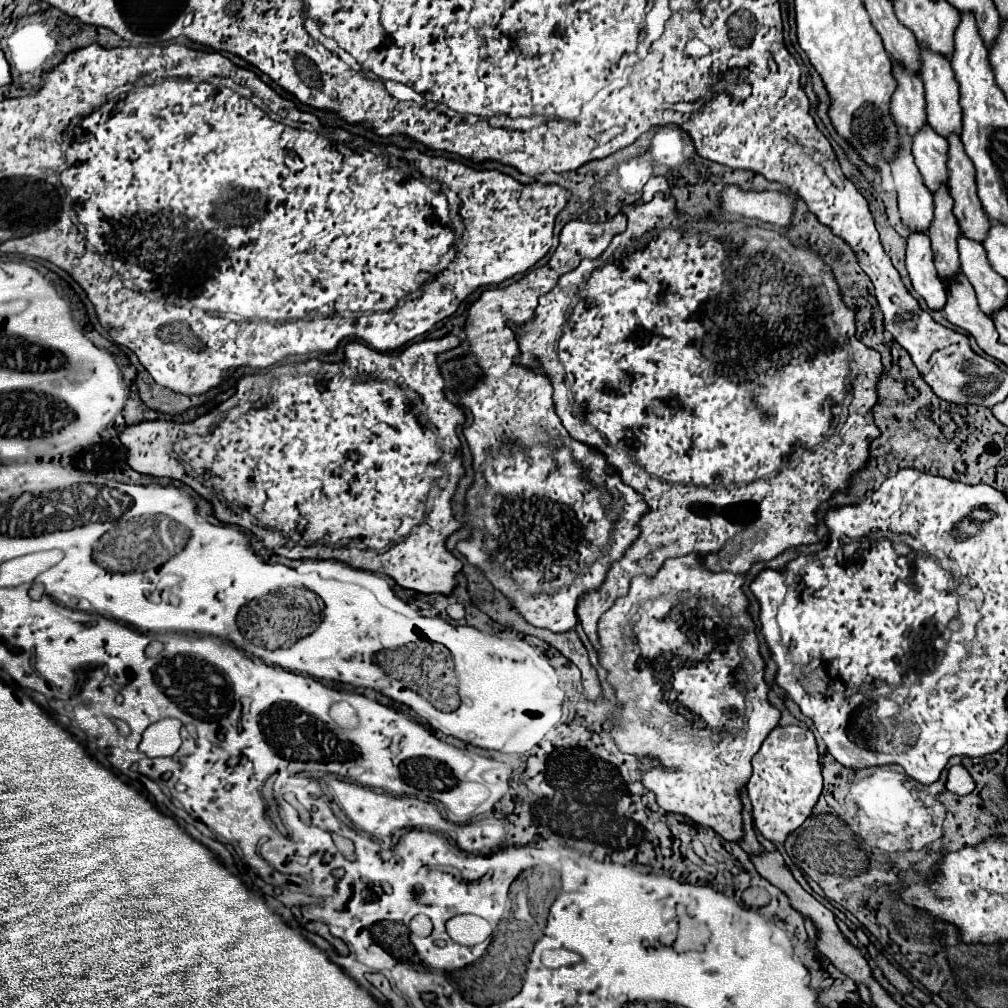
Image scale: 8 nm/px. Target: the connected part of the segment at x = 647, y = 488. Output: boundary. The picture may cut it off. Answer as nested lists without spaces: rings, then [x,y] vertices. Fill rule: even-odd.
[[[662,194],[654,196],[652,202],[624,206],[622,214],[628,220],[628,228],[624,230],[624,234],[618,234],[612,240],[612,244],[618,244],[618,248],[614,248],[614,252],[610,252],[610,256],[606,256],[606,260],[602,260],[602,264],[598,264],[598,268],[590,268],[590,272],[586,272],[586,276],[582,276],[584,282],[578,284],[578,290],[574,292],[574,300],[578,300],[578,302],[570,304],[570,288],[566,288],[566,284],[556,284],[548,294],[540,296],[538,306],[534,310],[534,316],[526,324],[518,324],[514,328],[514,334],[518,336],[516,338],[518,350],[520,350],[520,356],[514,360],[514,364],[534,368],[534,358],[538,358],[540,372],[546,374],[552,382],[556,412],[558,412],[564,428],[570,432],[570,436],[574,440],[580,440],[586,446],[602,452],[606,456],[608,468],[618,472],[618,476],[622,478],[622,482],[626,486],[634,488],[638,494],[642,494],[642,498],[648,506],[648,512],[638,520],[638,528],[640,528],[638,538],[624,552],[622,560],[616,560],[610,564],[606,580],[602,582],[602,586],[598,590],[586,590],[584,594],[580,594],[580,604],[578,604],[580,624],[582,624],[582,628],[584,628],[584,632],[586,632],[586,636],[594,648],[598,648],[598,632],[596,632],[598,618],[614,604],[616,598],[620,598],[628,592],[630,580],[634,576],[638,576],[638,574],[652,576],[654,572],[658,572],[660,564],[664,564],[664,560],[670,556],[680,556],[686,552],[706,552],[706,568],[710,568],[712,572],[718,572],[718,570],[746,572],[746,570],[750,570],[752,564],[768,562],[788,548],[820,542],[820,538],[816,536],[816,510],[818,510],[818,506],[822,502],[830,500],[836,490],[846,490],[852,474],[866,468],[868,458],[870,458],[870,450],[868,450],[870,442],[880,436],[880,430],[878,430],[874,416],[872,416],[872,408],[878,402],[878,380],[884,372],[882,362],[880,362],[880,354],[874,348],[864,346],[856,338],[850,340],[848,346],[856,346],[856,364],[858,364],[858,376],[854,378],[852,390],[850,390],[848,388],[850,360],[848,360],[848,354],[842,350],[842,344],[840,344],[840,328],[836,324],[836,310],[834,310],[838,298],[842,302],[842,296],[840,296],[840,288],[832,276],[832,270],[822,262],[822,258],[816,250],[796,248],[786,236],[782,236],[774,230],[764,230],[760,226],[748,226],[742,222],[726,222],[726,220],[718,220],[714,216],[708,216],[708,218],[682,216],[676,208],[676,198],[664,198]],[[666,220],[676,220],[676,224],[670,226],[670,222],[666,224]],[[562,370],[566,376],[566,384],[564,384]],[[788,460],[792,460],[790,468],[786,468]]]

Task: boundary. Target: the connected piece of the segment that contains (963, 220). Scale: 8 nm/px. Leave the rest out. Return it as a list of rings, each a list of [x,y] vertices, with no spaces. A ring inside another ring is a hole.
[[[958,136],[948,138],[950,144],[950,196],[954,198],[954,216],[958,218],[962,236],[984,242],[990,230],[990,220],[982,212],[982,204],[976,194],[974,164],[964,152]]]

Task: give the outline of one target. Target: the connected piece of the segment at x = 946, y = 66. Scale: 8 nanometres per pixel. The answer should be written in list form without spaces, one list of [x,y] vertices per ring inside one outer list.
[[[922,48],[922,82],[926,88],[926,112],[928,124],[936,134],[948,138],[950,134],[962,134],[962,108],[958,104],[958,80],[954,78],[954,70],[944,56],[938,56],[926,48]]]

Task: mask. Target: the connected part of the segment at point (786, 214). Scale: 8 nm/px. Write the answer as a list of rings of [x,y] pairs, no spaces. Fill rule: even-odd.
[[[726,186],[722,192],[722,210],[742,214],[746,218],[760,218],[762,222],[788,228],[792,218],[792,204],[798,200],[792,192],[742,192],[738,186]]]

